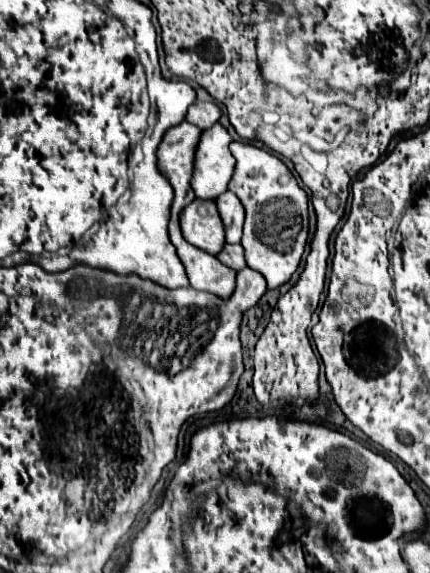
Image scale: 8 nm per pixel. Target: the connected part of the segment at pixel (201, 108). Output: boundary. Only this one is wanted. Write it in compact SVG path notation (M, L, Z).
M195 103L189 107L185 119L201 129L207 129L213 127L215 121L219 121L219 117L221 117L221 107L217 103Z

